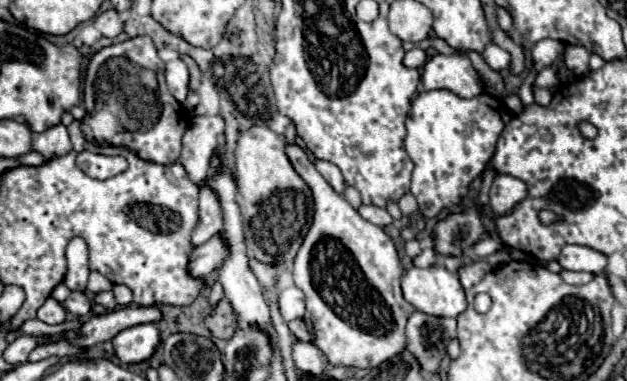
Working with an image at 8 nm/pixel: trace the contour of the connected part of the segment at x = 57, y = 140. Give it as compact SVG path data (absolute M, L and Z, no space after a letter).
M57 124L41 134L33 134L33 150L43 154L45 160L65 156L71 152L71 140L67 136L67 128L63 124Z

